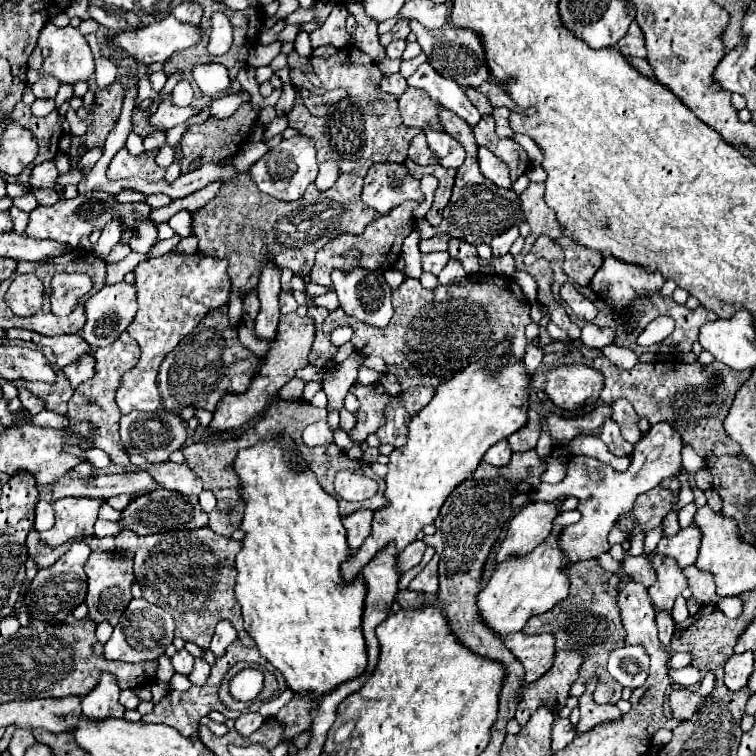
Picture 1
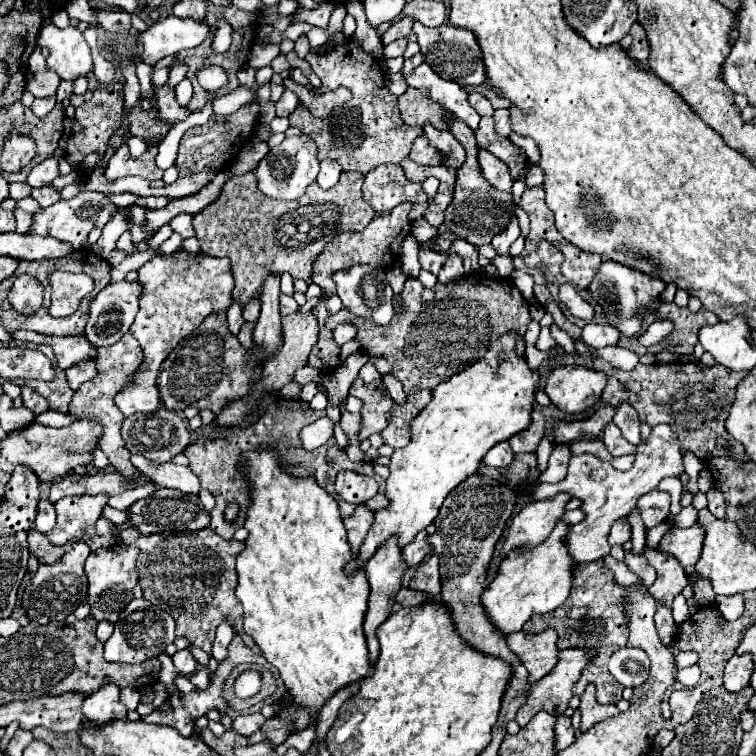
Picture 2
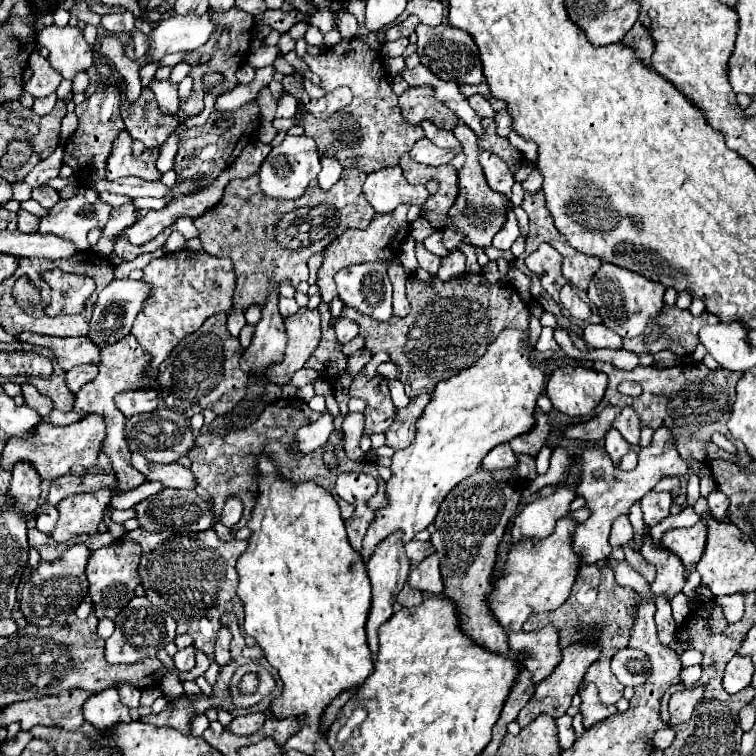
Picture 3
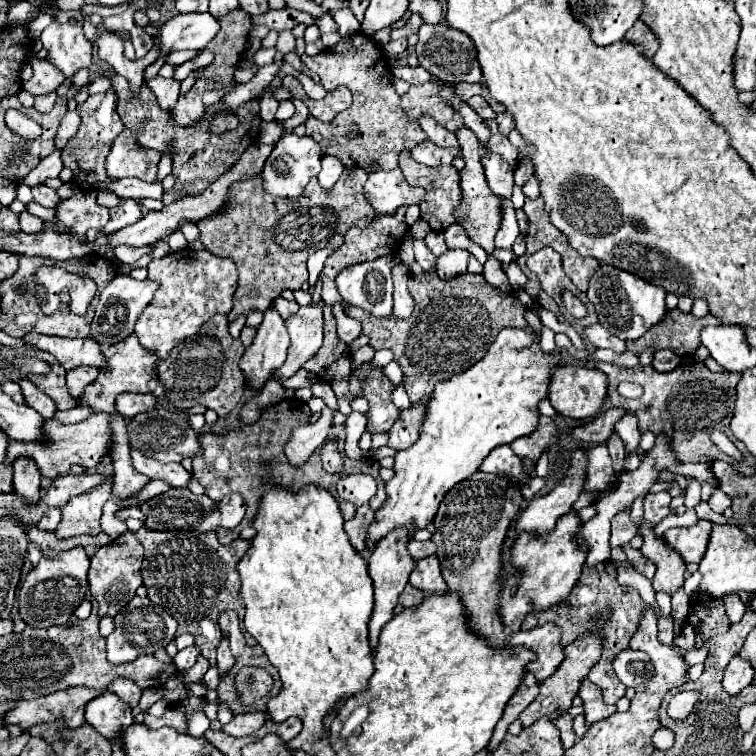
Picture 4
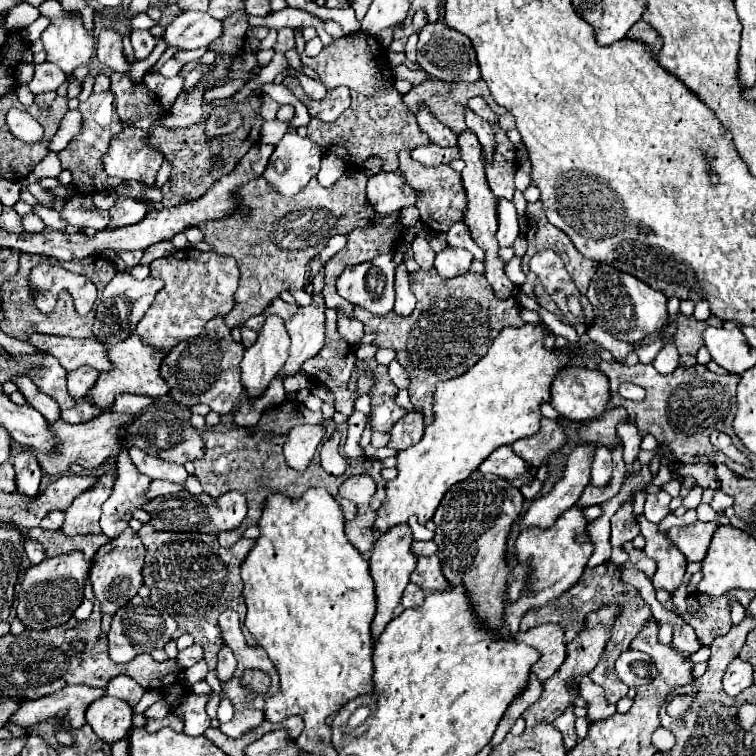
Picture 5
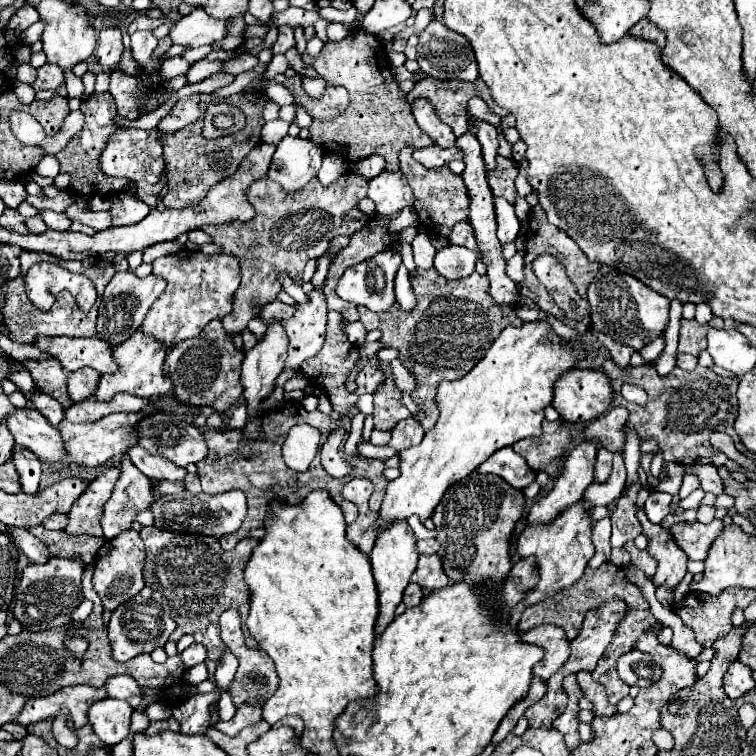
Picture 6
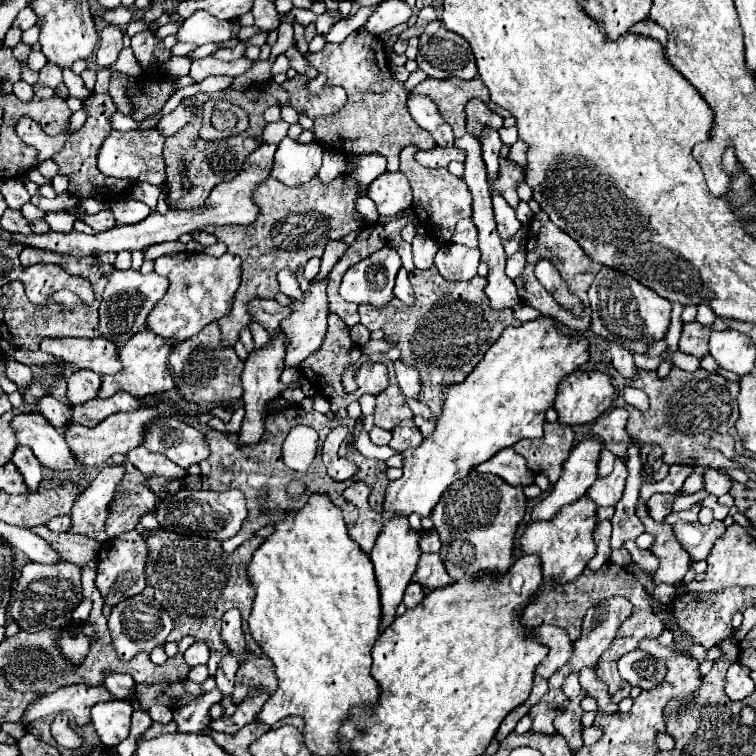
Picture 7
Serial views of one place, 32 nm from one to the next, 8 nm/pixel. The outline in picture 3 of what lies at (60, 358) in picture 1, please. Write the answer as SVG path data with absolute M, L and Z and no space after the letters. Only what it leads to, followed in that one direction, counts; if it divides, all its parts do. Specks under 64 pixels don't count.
M20 332L16 336L20 342L30 342L34 346L48 346L60 368L70 370L78 364L98 364L98 352L100 348L94 342L88 342L86 336L76 336L76 338L54 338L54 336L40 336L34 332Z

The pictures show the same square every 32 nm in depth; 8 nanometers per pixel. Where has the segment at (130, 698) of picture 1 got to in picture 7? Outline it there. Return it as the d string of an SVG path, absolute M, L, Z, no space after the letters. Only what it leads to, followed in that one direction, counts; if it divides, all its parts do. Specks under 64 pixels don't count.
M106 674L104 686L106 686L106 690L108 690L114 698L126 700L128 694L132 694L134 678L130 678L128 674Z

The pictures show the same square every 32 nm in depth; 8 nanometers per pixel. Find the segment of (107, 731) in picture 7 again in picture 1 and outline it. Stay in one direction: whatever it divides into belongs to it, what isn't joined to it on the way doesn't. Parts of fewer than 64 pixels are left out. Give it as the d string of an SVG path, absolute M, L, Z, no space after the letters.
M104 672L100 674L98 686L94 686L84 698L82 698L82 714L88 718L108 718L124 716L124 706L118 702L120 686L112 674Z

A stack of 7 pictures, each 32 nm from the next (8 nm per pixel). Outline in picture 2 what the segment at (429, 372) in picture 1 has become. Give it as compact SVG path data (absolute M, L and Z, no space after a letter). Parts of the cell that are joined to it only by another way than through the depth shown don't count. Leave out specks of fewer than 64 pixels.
M484 272L468 274L462 280L450 282L450 284L436 284L434 288L424 288L418 278L408 278L404 282L404 310L394 314L388 326L376 326L368 320L360 320L358 316L352 316L348 310L340 310L336 314L330 314L324 328L334 330L342 322L350 322L358 328L356 338L360 342L360 348L368 356L382 356L392 366L394 376L404 384L404 392L412 392L418 388L436 388L440 382L448 380L452 374L460 372L464 366L478 362L488 352L488 346L496 342L506 332L516 332L520 338L520 352L524 346L524 330L530 324L530 306L524 300L522 292L516 288L516 284L510 278L484 278Z

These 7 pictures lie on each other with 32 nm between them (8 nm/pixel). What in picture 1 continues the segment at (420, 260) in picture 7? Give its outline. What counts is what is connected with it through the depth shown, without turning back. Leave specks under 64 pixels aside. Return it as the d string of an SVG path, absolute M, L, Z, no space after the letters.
M432 252L432 254L422 256L422 266L426 272L432 272L434 276L438 276L440 270L448 264L448 260L450 260L448 252Z

